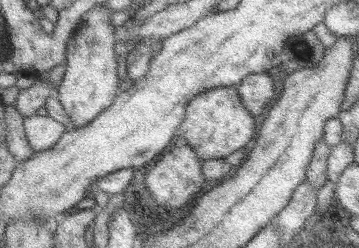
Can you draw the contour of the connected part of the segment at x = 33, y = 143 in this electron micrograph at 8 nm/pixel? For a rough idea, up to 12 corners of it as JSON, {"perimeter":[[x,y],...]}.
{"perimeter":[[48,116],[23,119],[33,152],[51,148],[64,126]]}

